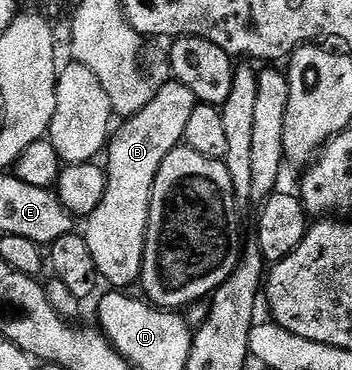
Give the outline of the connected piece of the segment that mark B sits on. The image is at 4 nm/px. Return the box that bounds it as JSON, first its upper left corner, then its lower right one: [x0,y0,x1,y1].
[83,81,199,291]

